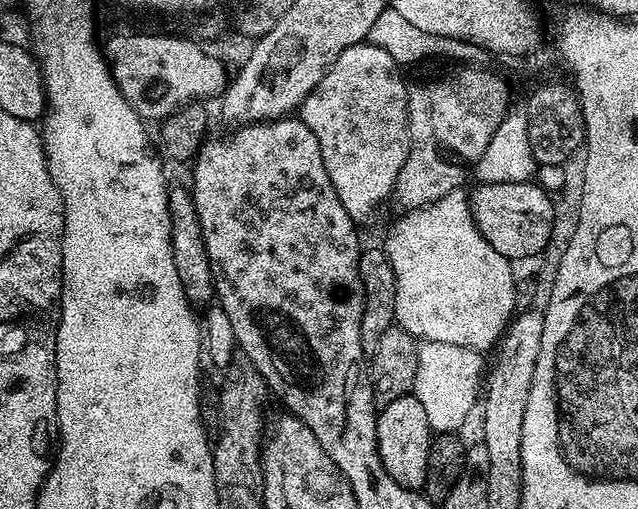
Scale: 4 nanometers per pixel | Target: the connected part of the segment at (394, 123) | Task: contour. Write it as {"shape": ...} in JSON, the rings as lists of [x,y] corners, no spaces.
{"shape":[[[367,41],[357,43],[351,47],[346,47],[344,53],[340,53],[340,57],[336,57],[336,61],[328,69],[328,73],[324,73],[324,77],[320,81],[320,85],[316,85],[316,89],[312,89],[312,93],[308,93],[308,97],[303,101],[300,108],[300,118],[304,125],[308,125],[308,129],[312,129],[312,133],[316,133],[316,141],[320,141],[320,157],[324,157],[324,169],[328,169],[328,177],[332,181],[332,189],[336,189],[336,197],[340,197],[340,201],[344,205],[344,209],[350,214],[355,224],[363,225],[378,211],[378,206],[387,198],[393,196],[394,186],[400,177],[400,169],[404,167],[404,161],[410,152],[410,118],[408,117],[408,101],[410,93],[408,83],[402,80],[402,72],[399,63],[393,59],[387,50],[380,48]]]}

